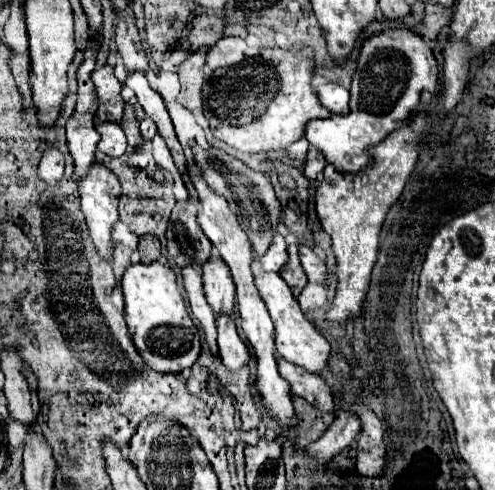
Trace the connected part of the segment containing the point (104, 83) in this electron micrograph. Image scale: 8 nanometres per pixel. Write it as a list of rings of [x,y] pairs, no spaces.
[[[103,66],[99,70],[95,70],[91,74],[91,80],[95,84],[97,90],[97,98],[99,98],[99,108],[97,108],[97,118],[101,122],[105,122],[109,118],[109,114],[117,114],[117,108],[113,108],[117,102],[123,104],[121,100],[121,82],[115,78],[113,74],[113,66]]]

